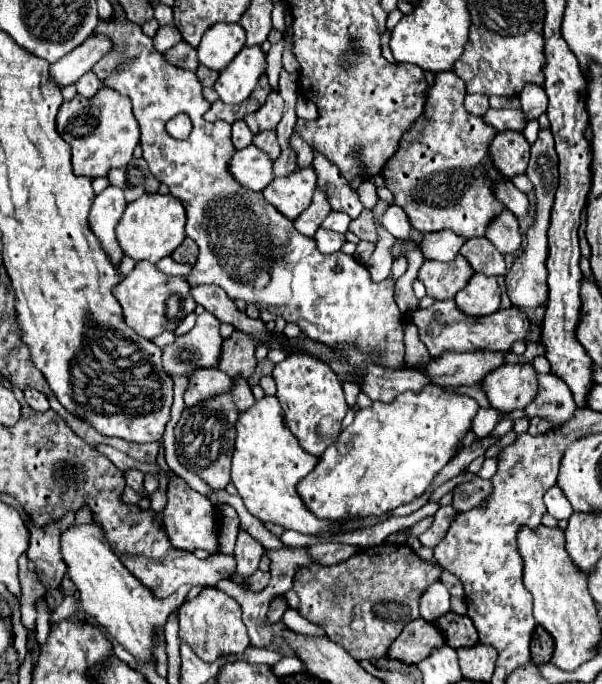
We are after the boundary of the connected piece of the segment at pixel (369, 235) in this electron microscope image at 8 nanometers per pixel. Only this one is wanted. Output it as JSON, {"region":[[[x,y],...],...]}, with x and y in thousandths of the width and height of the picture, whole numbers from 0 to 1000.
{"region":[[[603,307],[590,322],[583,322],[580,336],[596,348],[610,354],[626,354],[626,333],[616,307]]]}

